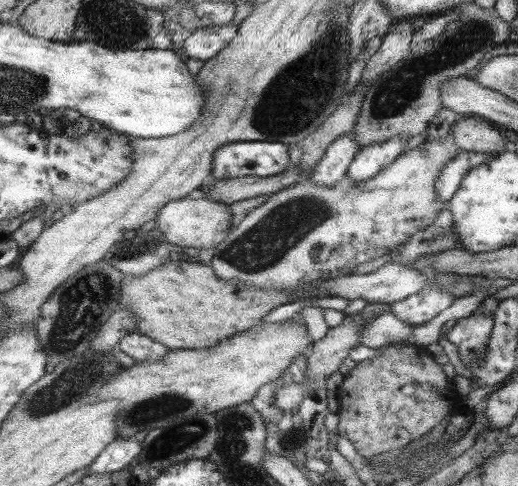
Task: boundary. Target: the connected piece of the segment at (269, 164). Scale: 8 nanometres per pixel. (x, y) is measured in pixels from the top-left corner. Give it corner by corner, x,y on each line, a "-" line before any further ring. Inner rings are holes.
271,140
241,141
221,145
212,160
211,180
234,179
255,175
269,178
285,172
291,166
289,147

